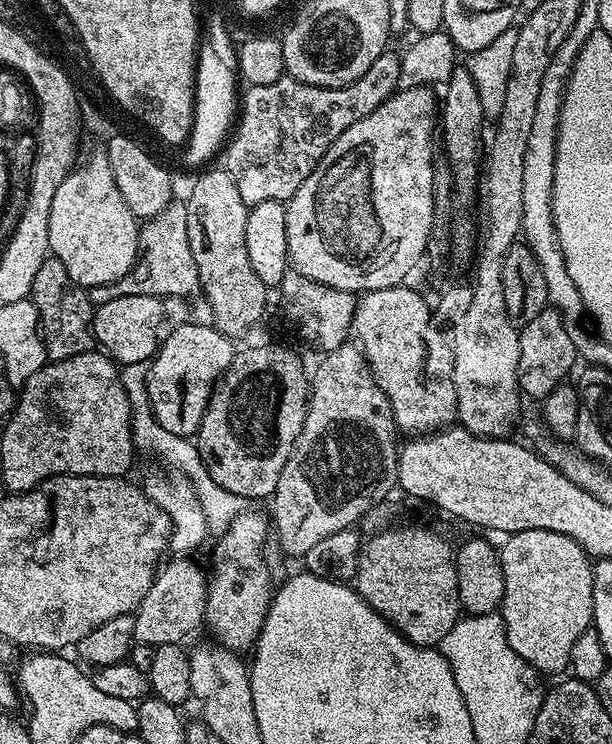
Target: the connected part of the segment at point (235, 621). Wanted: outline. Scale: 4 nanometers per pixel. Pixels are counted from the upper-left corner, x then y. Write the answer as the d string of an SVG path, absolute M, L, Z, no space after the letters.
M247 510L230 522L224 532L219 533L216 549L212 552L212 577L207 577L208 597L204 607L206 628L216 637L215 643L223 648L229 648L235 653L243 653L243 648L251 649L255 645L256 637L260 635L268 608L272 604L274 583L268 568L264 565L264 543L270 540L270 520L267 515Z

